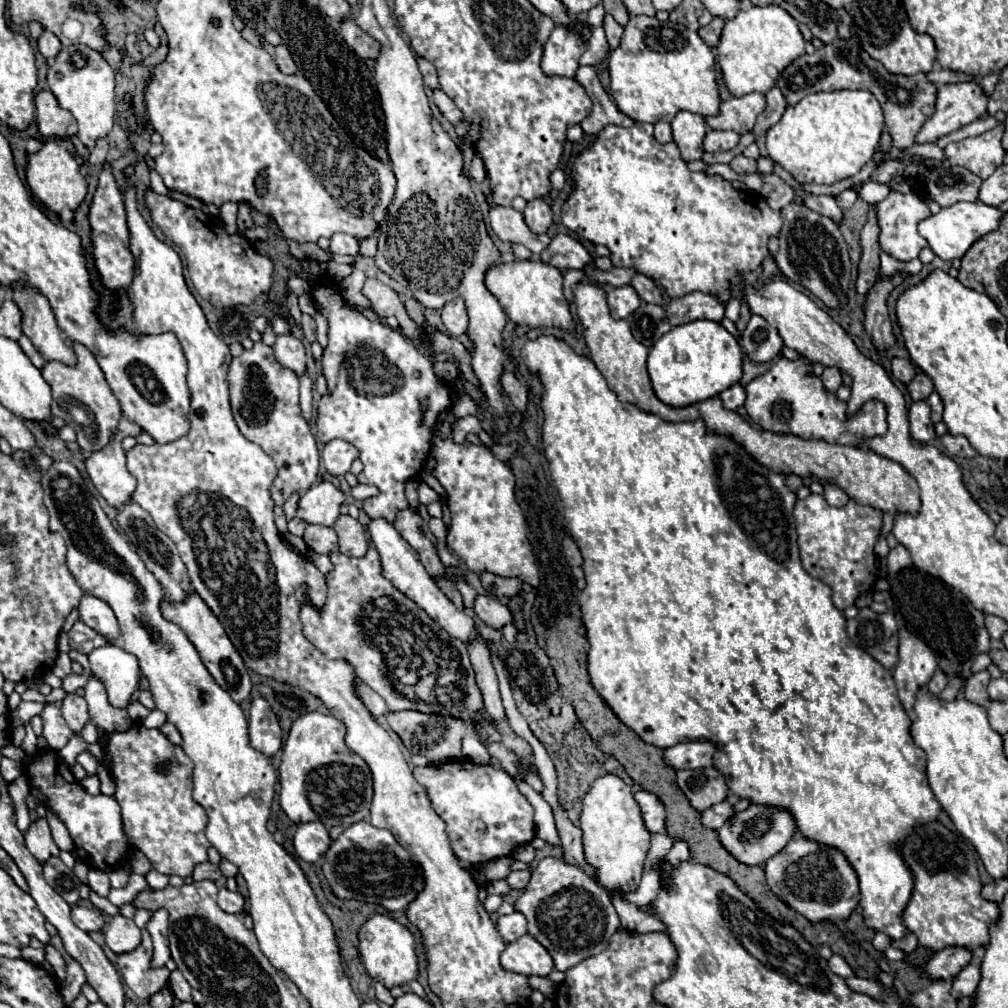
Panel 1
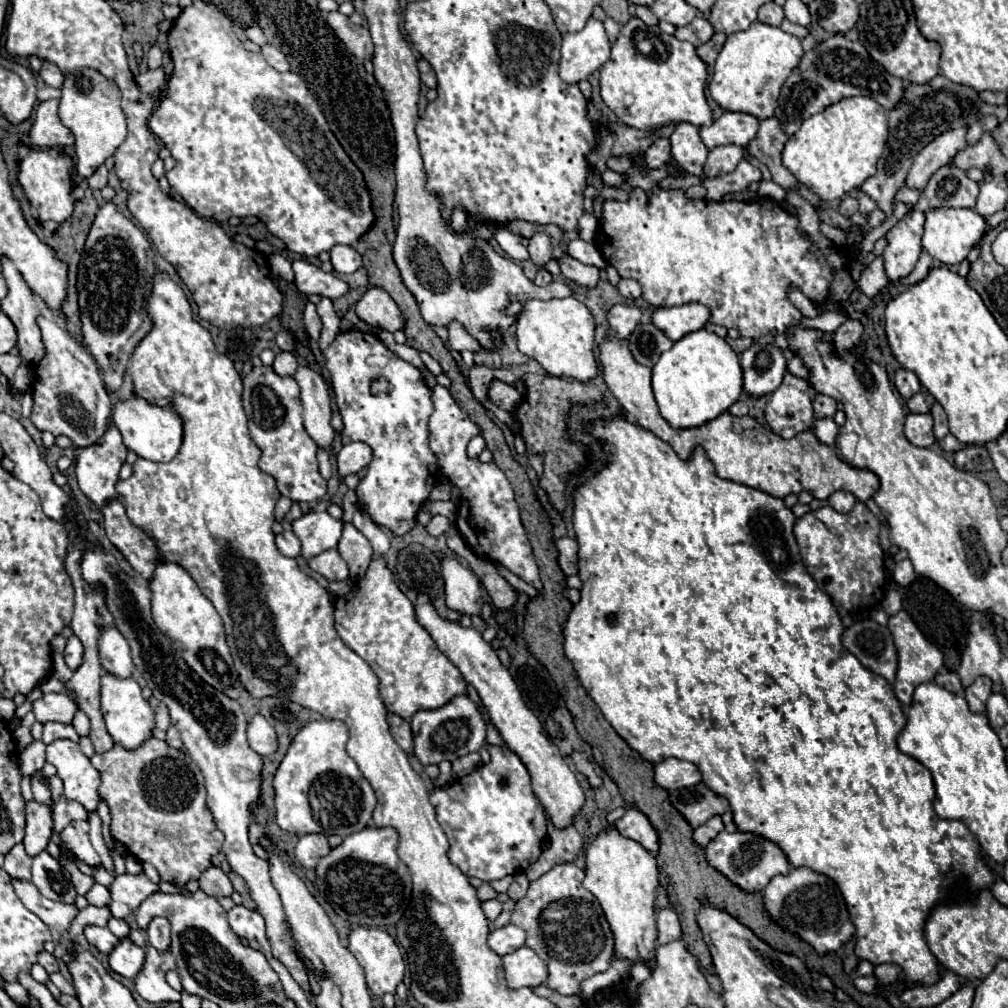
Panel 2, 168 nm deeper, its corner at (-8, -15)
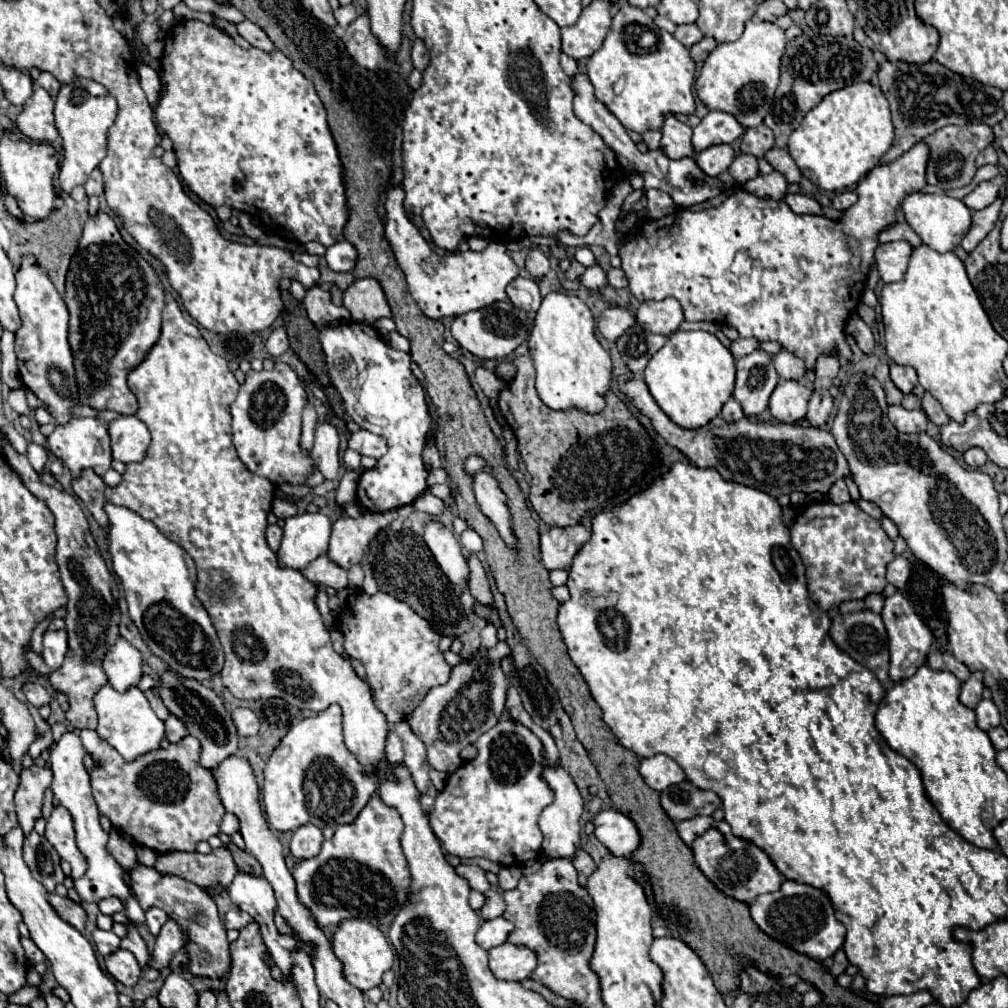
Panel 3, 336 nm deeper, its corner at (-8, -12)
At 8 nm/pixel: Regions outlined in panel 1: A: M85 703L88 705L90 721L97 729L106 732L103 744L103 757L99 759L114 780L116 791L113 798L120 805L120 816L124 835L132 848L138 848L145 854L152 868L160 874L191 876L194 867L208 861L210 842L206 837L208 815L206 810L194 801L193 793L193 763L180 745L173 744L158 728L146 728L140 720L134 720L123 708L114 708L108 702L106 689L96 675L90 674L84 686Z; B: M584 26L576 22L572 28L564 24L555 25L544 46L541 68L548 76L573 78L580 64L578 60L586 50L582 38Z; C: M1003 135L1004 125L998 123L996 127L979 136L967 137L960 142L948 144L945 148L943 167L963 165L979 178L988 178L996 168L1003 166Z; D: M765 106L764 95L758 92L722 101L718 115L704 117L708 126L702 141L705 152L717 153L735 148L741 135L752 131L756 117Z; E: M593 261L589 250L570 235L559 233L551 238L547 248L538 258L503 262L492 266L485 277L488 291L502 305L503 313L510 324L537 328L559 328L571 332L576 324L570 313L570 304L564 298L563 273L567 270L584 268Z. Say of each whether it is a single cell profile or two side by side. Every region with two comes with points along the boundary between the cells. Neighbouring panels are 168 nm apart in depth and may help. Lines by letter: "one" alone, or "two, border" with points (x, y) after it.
A: two, border (134, 720), (131, 726), (125, 730), (107, 733)
B: one
C: one
D: two, border (708, 129), (731, 129), (740, 135)
E: two, border (538, 259), (550, 263), (562, 273)

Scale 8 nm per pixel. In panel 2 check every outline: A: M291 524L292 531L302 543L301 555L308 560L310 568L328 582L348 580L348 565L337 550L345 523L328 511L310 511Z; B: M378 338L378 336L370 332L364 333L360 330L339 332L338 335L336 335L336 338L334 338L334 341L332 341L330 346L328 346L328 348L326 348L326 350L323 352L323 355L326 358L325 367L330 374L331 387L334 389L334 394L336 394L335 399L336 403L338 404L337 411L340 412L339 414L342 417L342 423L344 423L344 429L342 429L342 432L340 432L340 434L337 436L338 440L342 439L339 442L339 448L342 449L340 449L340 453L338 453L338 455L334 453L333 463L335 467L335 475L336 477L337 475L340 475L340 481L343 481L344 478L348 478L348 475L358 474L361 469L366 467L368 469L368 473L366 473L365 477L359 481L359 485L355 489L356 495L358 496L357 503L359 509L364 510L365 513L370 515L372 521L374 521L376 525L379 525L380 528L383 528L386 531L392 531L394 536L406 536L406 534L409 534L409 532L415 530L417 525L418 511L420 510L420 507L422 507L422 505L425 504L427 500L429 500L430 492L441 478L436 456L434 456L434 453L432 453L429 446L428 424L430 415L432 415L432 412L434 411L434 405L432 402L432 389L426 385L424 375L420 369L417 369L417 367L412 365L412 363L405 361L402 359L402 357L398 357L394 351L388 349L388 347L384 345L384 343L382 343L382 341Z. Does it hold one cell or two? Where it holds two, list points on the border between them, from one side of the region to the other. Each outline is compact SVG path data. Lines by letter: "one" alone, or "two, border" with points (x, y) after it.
A: two, border (336, 548), (322, 550), (308, 560)
B: two, border (340, 445), (356, 440), (364, 442), (371, 449), (371, 459), (367, 467)

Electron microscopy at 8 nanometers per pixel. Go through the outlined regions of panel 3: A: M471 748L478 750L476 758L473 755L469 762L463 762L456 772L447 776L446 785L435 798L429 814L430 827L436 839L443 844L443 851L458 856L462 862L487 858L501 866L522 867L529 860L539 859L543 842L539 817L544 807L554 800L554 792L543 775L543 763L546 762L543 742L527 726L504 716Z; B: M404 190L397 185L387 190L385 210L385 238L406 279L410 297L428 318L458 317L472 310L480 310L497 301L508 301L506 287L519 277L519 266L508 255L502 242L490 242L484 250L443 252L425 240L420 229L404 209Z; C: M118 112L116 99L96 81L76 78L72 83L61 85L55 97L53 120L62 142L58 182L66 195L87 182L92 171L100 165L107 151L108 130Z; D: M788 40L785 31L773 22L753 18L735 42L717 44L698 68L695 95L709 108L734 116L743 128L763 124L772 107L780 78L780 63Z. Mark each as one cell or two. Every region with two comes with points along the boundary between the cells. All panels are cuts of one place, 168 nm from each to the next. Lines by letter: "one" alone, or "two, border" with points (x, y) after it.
A: one
B: one
C: one
D: one

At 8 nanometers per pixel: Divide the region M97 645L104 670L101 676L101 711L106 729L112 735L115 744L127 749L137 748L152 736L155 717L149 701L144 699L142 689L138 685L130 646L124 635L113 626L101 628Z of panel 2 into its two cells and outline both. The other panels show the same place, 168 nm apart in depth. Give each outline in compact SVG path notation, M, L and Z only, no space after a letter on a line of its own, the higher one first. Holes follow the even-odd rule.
M116 627L101 628L97 645L99 659L105 672L111 672L117 676L135 675L130 646Z
M103 672L101 676L101 711L106 722L106 729L112 735L115 744L127 749L137 748L152 736L155 728L154 713L149 701L142 696L136 675L117 676L111 672Z

